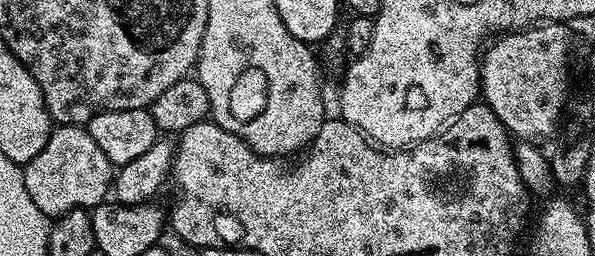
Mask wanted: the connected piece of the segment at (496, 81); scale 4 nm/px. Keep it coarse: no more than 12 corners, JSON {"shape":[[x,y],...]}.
{"shape":[[570,27],[504,32],[479,65],[482,103],[520,141],[564,119]]}

